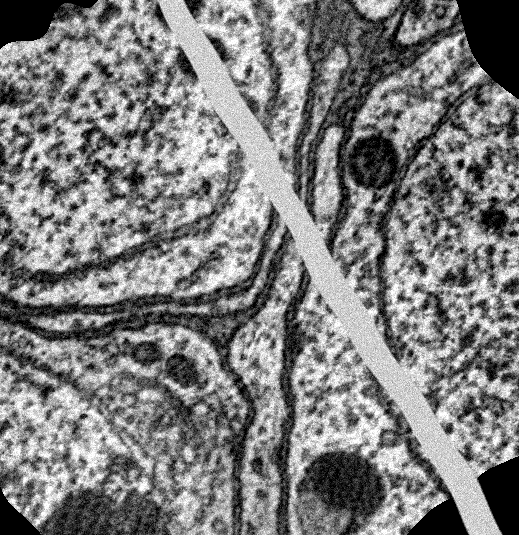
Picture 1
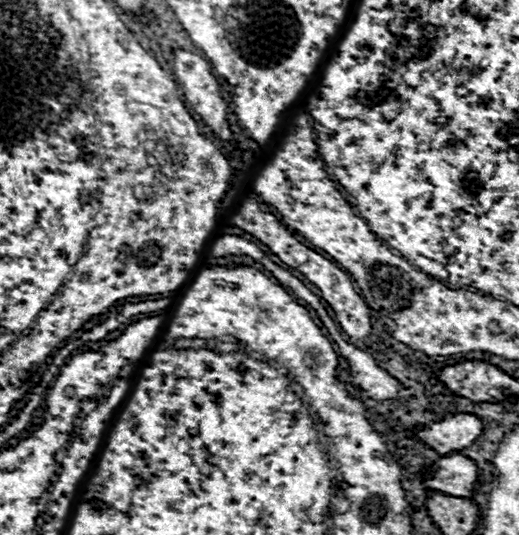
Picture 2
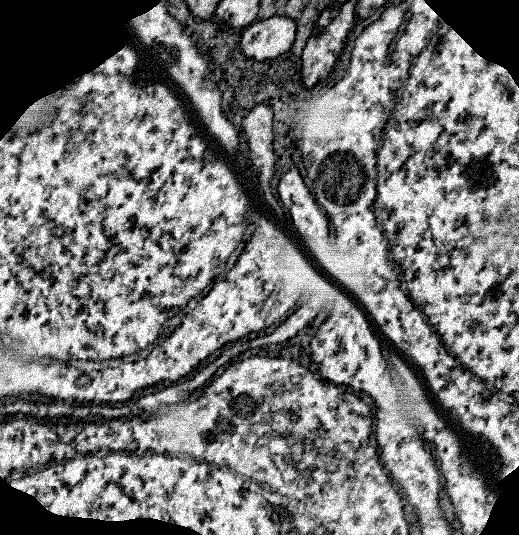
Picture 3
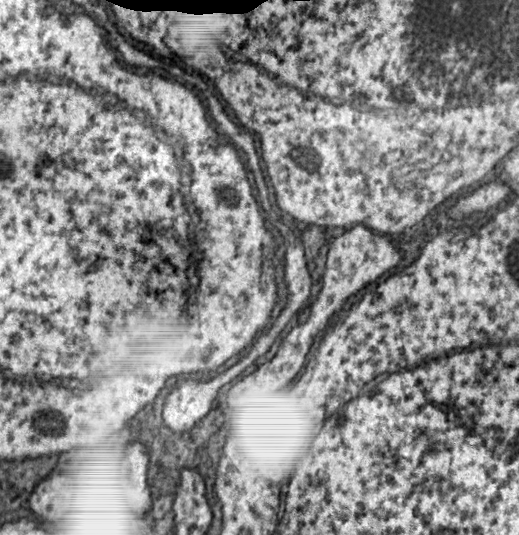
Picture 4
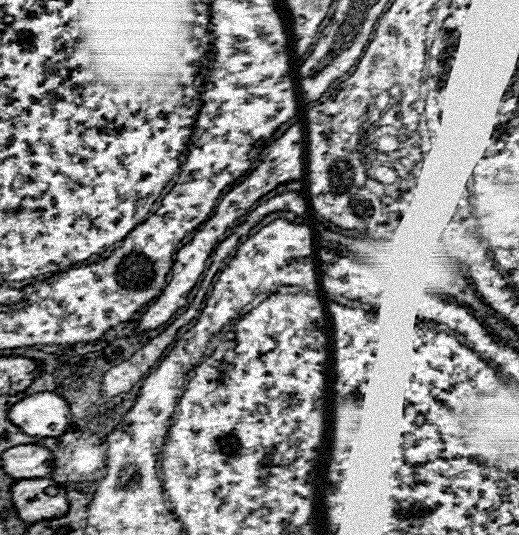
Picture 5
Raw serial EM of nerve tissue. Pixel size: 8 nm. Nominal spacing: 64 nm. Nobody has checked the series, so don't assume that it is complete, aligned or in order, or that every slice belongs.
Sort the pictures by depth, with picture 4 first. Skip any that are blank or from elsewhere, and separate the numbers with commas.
4, 2, 3, 1, 5

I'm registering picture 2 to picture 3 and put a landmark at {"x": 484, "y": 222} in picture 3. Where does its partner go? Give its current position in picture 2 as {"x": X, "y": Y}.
{"x": 431, "y": 148}

